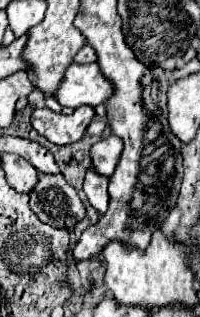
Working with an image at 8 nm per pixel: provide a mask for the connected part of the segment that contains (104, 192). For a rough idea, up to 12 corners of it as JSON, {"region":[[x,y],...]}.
{"region":[[86,172],[84,192],[102,214],[108,210],[108,176]]}

